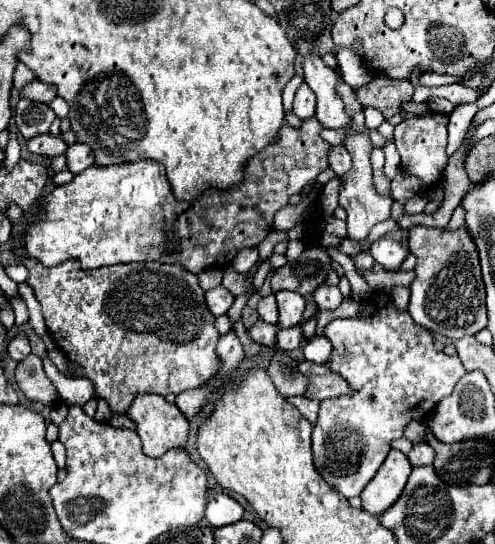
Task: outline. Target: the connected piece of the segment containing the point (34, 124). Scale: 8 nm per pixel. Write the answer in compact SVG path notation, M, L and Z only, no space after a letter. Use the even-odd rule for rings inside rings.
M20 99L16 105L16 127L24 139L32 139L36 135L48 133L54 117L54 111L46 103L36 103L28 99Z

